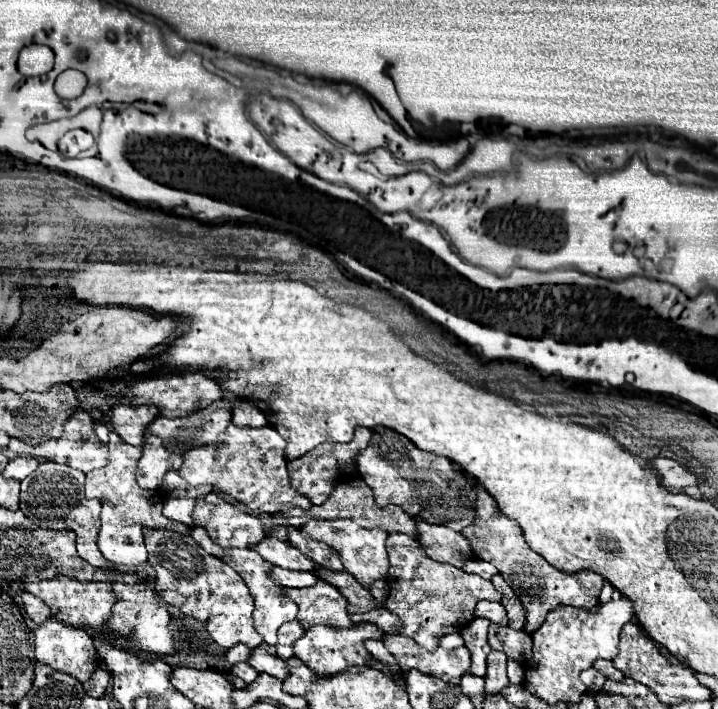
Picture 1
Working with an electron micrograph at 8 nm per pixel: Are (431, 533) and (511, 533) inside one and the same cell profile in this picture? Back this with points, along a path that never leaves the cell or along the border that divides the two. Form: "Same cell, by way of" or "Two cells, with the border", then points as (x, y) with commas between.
Two cells, with the border (461, 531), (468, 538), (468, 541), (471, 543), (472, 553), (474, 553), (473, 558)

